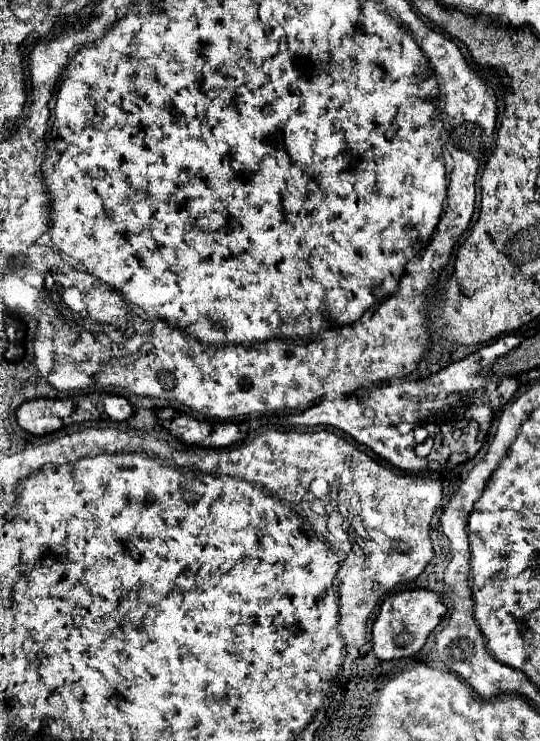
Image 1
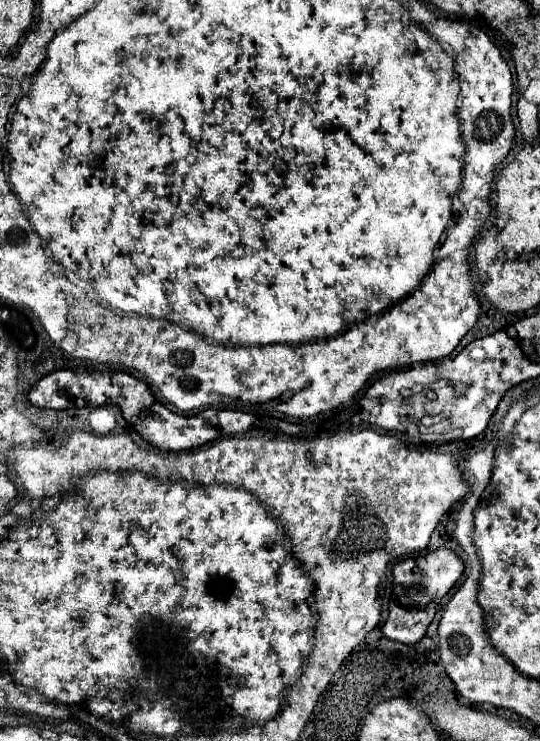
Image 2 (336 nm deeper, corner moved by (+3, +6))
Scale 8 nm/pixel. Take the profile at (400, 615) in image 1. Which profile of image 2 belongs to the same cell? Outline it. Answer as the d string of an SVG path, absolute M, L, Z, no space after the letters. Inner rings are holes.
M438 548L422 560L424 562L414 562L414 558L408 558L396 562L392 568L394 590L390 600L390 616L382 626L382 632L386 634L386 638L402 644L416 644L426 634L428 624L434 620L438 602L448 594L448 590L458 582L464 572L464 562L456 556L456 552L448 548Z

